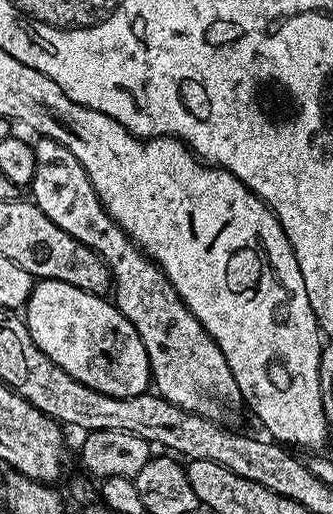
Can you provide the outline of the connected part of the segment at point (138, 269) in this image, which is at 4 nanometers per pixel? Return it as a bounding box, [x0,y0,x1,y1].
[29,136,245,426]

